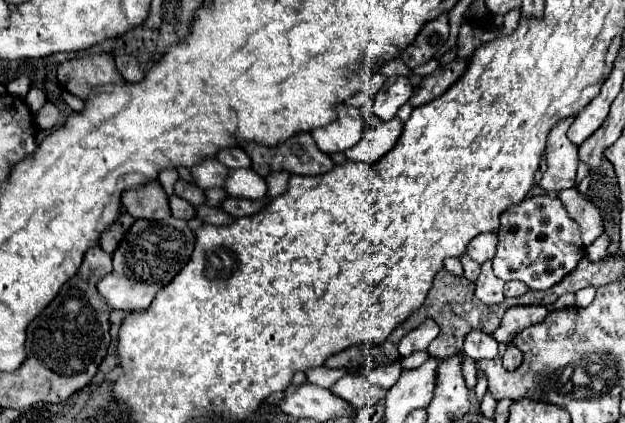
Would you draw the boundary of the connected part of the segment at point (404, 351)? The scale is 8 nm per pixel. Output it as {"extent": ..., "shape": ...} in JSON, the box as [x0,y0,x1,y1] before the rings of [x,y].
{"extent":[399,319,439,357],"shape":[[[433,319],[421,323],[417,329],[413,329],[411,333],[407,333],[401,339],[401,343],[399,343],[401,357],[407,357],[407,355],[411,355],[415,351],[427,351],[429,343],[437,337],[437,333],[439,333],[439,327],[437,327],[437,323]]]}

